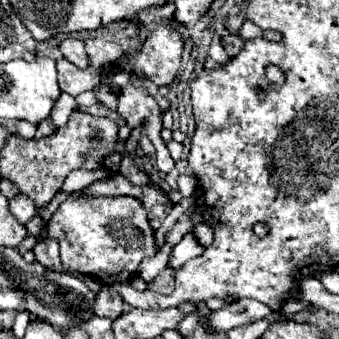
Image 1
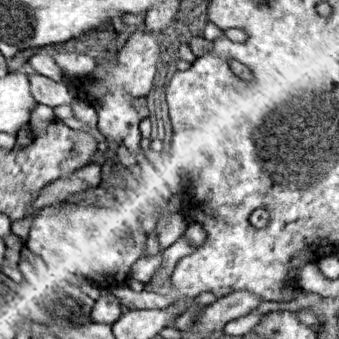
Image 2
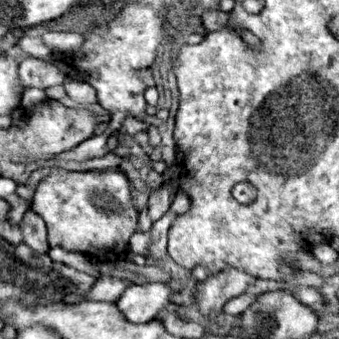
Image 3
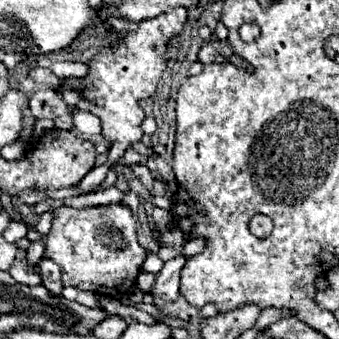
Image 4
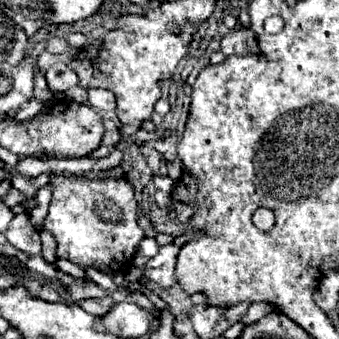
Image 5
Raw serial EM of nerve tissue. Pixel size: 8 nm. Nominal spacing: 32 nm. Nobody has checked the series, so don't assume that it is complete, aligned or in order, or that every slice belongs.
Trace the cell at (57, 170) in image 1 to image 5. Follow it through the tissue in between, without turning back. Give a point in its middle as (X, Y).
(66, 130)

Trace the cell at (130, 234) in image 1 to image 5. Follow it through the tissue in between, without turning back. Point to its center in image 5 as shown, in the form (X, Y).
(95, 222)

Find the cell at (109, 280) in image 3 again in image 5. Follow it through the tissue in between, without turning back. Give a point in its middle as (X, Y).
(99, 307)

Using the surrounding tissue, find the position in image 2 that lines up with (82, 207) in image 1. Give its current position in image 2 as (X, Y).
(59, 221)

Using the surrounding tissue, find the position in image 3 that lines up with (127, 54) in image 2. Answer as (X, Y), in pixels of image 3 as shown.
(119, 28)

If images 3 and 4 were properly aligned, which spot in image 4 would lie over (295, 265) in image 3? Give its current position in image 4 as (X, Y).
(308, 289)

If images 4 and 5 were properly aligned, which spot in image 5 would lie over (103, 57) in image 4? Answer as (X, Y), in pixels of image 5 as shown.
(124, 34)

